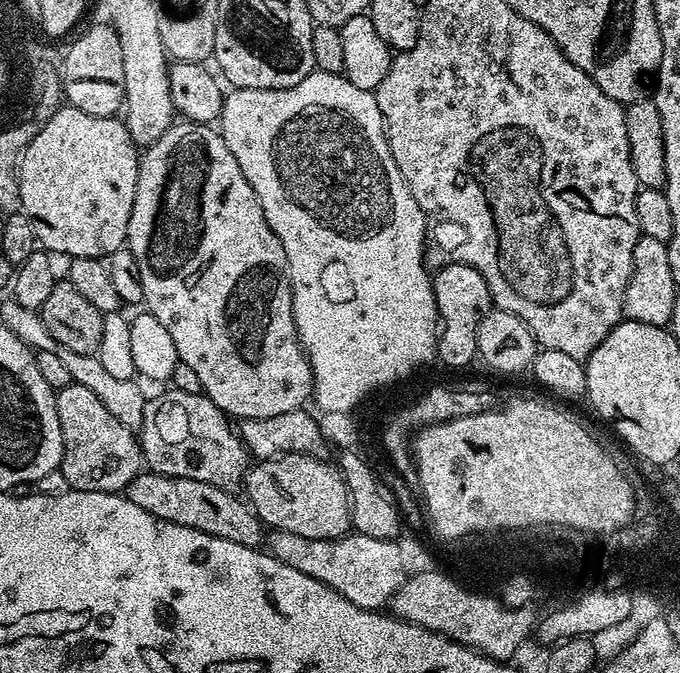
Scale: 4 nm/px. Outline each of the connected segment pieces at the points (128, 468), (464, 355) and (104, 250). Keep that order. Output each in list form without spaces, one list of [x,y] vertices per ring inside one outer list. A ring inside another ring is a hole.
[[[67,384],[65,388],[56,392],[56,409],[58,410],[58,422],[62,426],[62,462],[58,469],[59,475],[64,475],[64,480],[69,489],[74,492],[115,492],[123,493],[128,484],[142,470],[142,457],[140,454],[140,441],[133,429],[122,426],[106,406],[93,394],[86,390],[86,386]]]
[[[455,262],[445,263],[440,273],[432,276],[432,289],[438,317],[438,335],[436,337],[436,355],[439,363],[448,368],[464,368],[478,353],[478,322],[493,307],[492,295],[486,286],[486,278],[474,270],[474,266],[466,266]]]
[[[71,106],[59,107],[52,117],[37,127],[30,146],[26,146],[23,156],[20,158],[20,166],[18,169],[20,178],[20,206],[23,215],[27,216],[34,226],[34,234],[36,235],[39,247],[52,254],[61,252],[64,258],[75,258],[77,256],[106,258],[114,250],[125,247],[128,238],[130,210],[134,210],[134,190],[138,186],[139,169],[140,156],[138,155],[138,146],[130,138],[128,128],[125,126],[123,119],[117,118],[116,116],[86,114],[82,110]]]

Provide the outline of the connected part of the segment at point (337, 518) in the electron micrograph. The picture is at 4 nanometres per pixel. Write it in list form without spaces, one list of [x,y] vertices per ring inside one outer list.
[[[285,452],[278,454],[272,460],[261,460],[253,463],[249,467],[244,482],[242,485],[243,491],[248,491],[246,495],[247,503],[250,505],[253,512],[260,517],[260,523],[272,530],[289,532],[290,534],[298,534],[302,538],[310,538],[311,540],[337,540],[340,536],[349,535],[352,528],[352,503],[348,500],[348,487],[344,481],[344,475],[340,473],[339,467],[335,463],[327,464],[324,460],[319,460],[321,457],[316,454],[305,454],[302,452]]]

